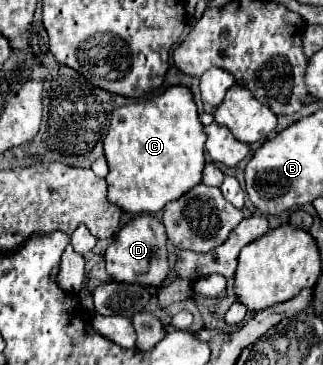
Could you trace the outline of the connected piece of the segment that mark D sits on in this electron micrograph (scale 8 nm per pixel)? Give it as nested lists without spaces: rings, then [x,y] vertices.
[[[151,214],[137,216],[119,230],[113,244],[105,250],[105,268],[109,276],[117,282],[131,282],[131,284],[137,282],[137,284],[157,286],[171,270],[167,262],[165,244],[167,244],[167,236],[163,222]]]

